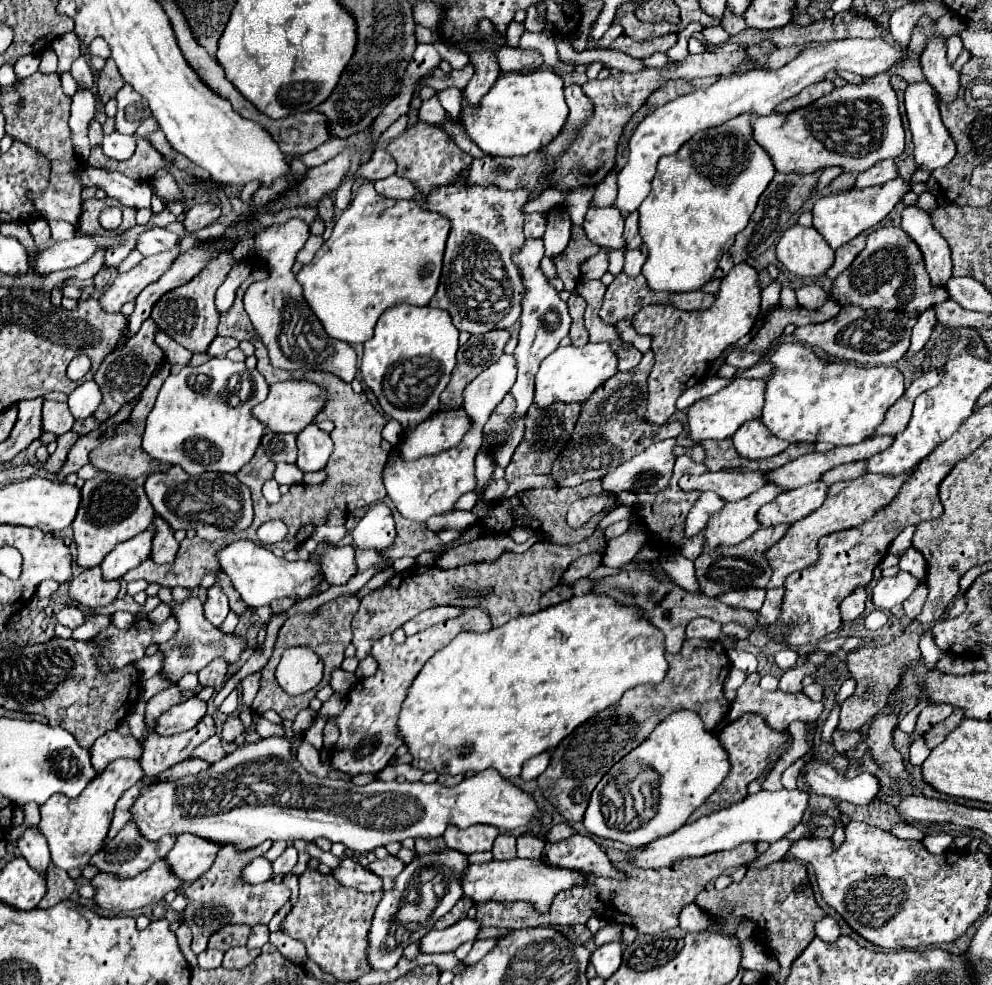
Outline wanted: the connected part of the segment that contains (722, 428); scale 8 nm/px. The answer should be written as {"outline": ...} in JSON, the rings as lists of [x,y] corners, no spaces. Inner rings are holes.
{"outline":[[[737,376],[725,388],[721,388],[717,394],[695,402],[687,412],[687,424],[689,424],[689,434],[691,434],[693,442],[707,440],[707,438],[717,438],[717,440],[729,438],[737,432],[737,428],[743,422],[747,422],[751,418],[761,418],[761,410],[765,404],[765,388],[767,388],[767,382],[763,378]]]}

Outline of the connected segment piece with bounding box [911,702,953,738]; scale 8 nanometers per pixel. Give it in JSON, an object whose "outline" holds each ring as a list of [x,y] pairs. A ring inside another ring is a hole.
{"outline":[[[945,702],[943,704],[931,704],[931,706],[923,708],[921,714],[919,714],[919,718],[917,718],[917,728],[915,728],[915,732],[913,732],[911,738],[915,738],[917,734],[925,734],[931,726],[935,726],[941,720],[945,720],[951,712],[953,712],[951,704],[945,704]]]}

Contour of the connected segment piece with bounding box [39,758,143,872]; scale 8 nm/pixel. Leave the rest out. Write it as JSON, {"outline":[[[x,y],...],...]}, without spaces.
{"outline":[[[119,758],[107,764],[107,768],[99,772],[77,798],[53,794],[41,806],[41,822],[39,822],[39,830],[45,834],[51,850],[51,864],[65,872],[73,868],[81,870],[89,866],[93,854],[97,854],[105,844],[105,838],[113,820],[115,802],[121,798],[121,794],[127,788],[131,788],[141,778],[143,778],[143,770],[137,760]]]}

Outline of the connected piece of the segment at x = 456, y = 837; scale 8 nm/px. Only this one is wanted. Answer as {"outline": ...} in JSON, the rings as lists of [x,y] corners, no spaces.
{"outline":[[[449,824],[449,828],[443,834],[443,840],[453,850],[459,850],[463,854],[473,854],[473,852],[491,850],[497,834],[499,834],[499,830],[491,828],[487,824],[475,824],[465,830]]]}

